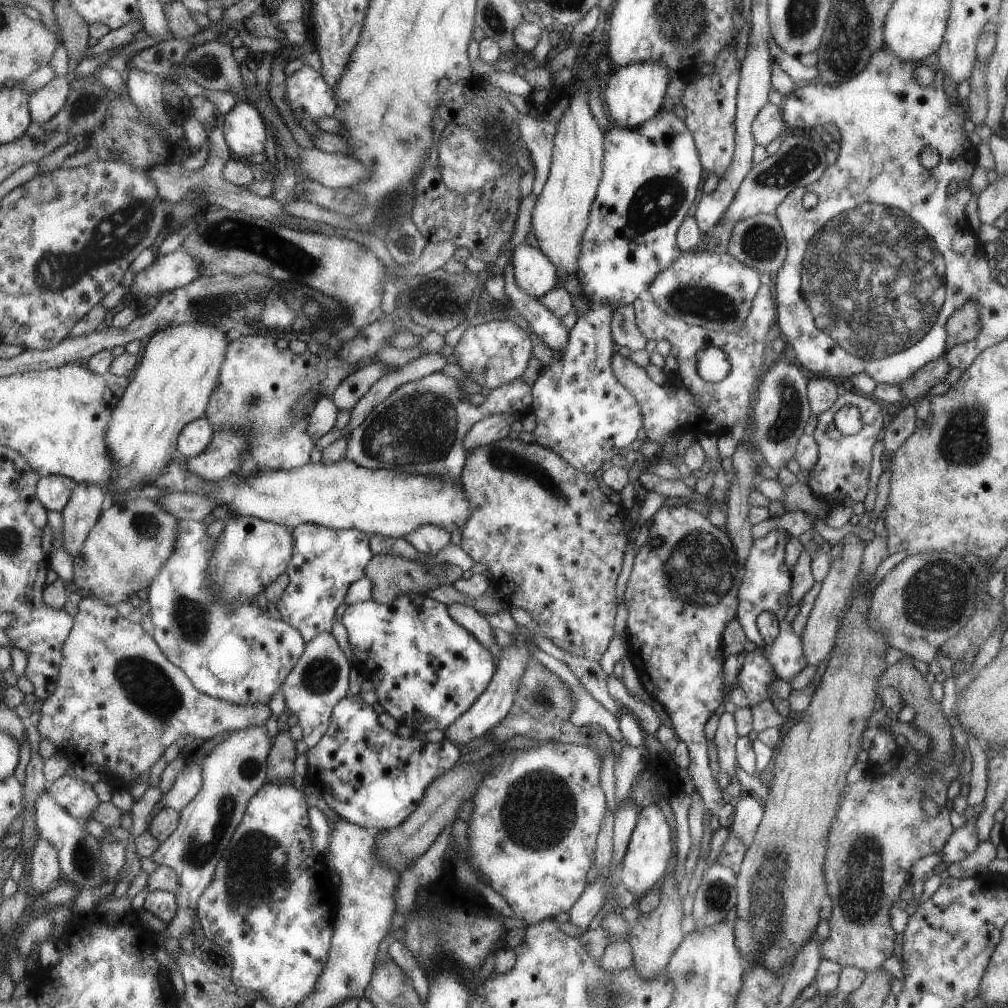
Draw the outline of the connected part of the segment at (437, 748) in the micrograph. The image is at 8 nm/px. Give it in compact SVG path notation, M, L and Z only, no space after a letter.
M356 694L353 697L345 697L339 701L339 704L337 704L334 708L331 717L331 724L329 725L327 732L324 734L324 737L319 741L317 746L310 747L307 750L307 756L309 759L309 773L307 774L307 780L320 790L326 804L337 812L343 820L355 823L356 825L368 828L372 831L382 832L386 830L393 830L394 828L397 828L397 826L401 825L403 821L406 821L407 818L415 812L415 809L418 808L419 803L423 800L423 797L426 796L426 790L428 787L433 785L439 777L442 777L445 773L449 773L450 770L455 767L455 764L459 762L461 755L461 750L457 748L457 745L451 739L445 738L439 743L428 743L420 736L413 736L405 739L401 738L399 734L387 730L386 727L382 725L382 722L380 721L380 714L375 712L375 708L373 708L371 704L367 704L367 702L363 702L361 696Z

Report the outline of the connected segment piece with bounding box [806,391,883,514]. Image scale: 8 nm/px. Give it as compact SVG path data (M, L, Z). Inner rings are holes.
M851 391L837 395L834 403L822 412L818 418L817 426L811 436L815 439L818 448L816 463L808 471L807 486L812 498L825 502L828 510L827 514L838 511L834 509L835 504L839 506L849 506L863 502L863 496L867 492L867 480L869 480L869 462L871 462L871 446L877 440L877 434L883 426L883 412L877 406L877 402L865 398L865 396L855 396ZM843 405L853 405L859 409L860 419L863 423L861 430L854 435L842 435L834 428L833 415ZM853 464L859 464L861 470L853 472Z

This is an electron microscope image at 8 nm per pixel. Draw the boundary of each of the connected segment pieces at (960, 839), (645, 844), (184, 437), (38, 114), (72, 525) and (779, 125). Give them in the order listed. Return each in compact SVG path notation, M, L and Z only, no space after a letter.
M982 804L974 805L972 808L974 810L972 816L967 818L962 826L955 828L951 836L946 838L939 852L941 862L949 865L953 862L961 862L977 848L976 820L982 812Z
M655 803L645 804L637 813L636 823L631 831L625 854L620 860L621 888L635 894L635 897L644 895L651 890L651 886L664 876L663 870L667 866L671 854L671 840L669 840L669 824L663 816L663 812Z
M203 417L187 423L178 438L179 455L185 460L199 456L210 447L214 435L214 428L209 419Z
M56 76L30 96L30 111L35 122L46 123L65 105L71 94L71 78Z
M78 483L71 500L62 510L64 516L64 546L75 558L82 553L91 529L103 512L105 490L91 483Z
M765 103L752 120L750 131L753 140L765 147L776 137L782 137L785 122L781 108L772 103Z

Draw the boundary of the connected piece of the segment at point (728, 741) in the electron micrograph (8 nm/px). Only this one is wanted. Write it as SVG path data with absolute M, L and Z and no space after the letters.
M722 713L718 719L718 726L712 742L716 748L720 772L725 772L732 779L735 776L736 756L734 746L736 743L736 726L731 713Z

